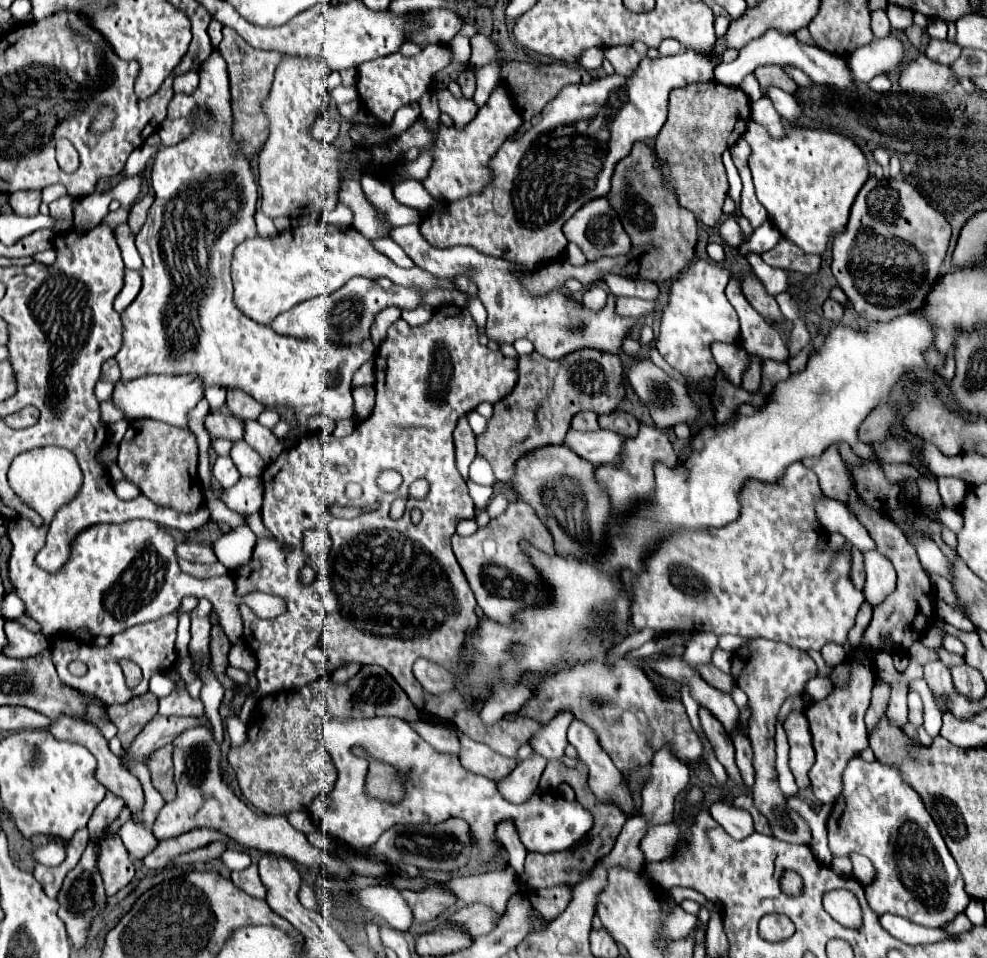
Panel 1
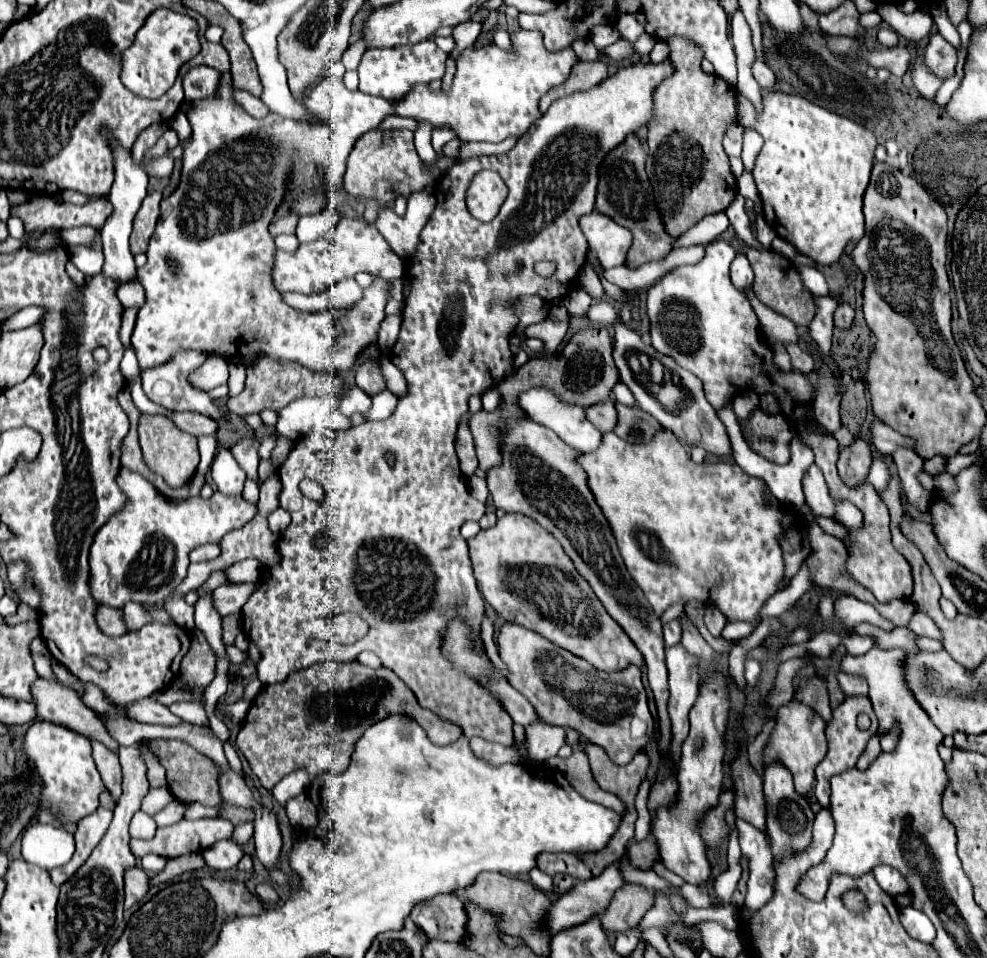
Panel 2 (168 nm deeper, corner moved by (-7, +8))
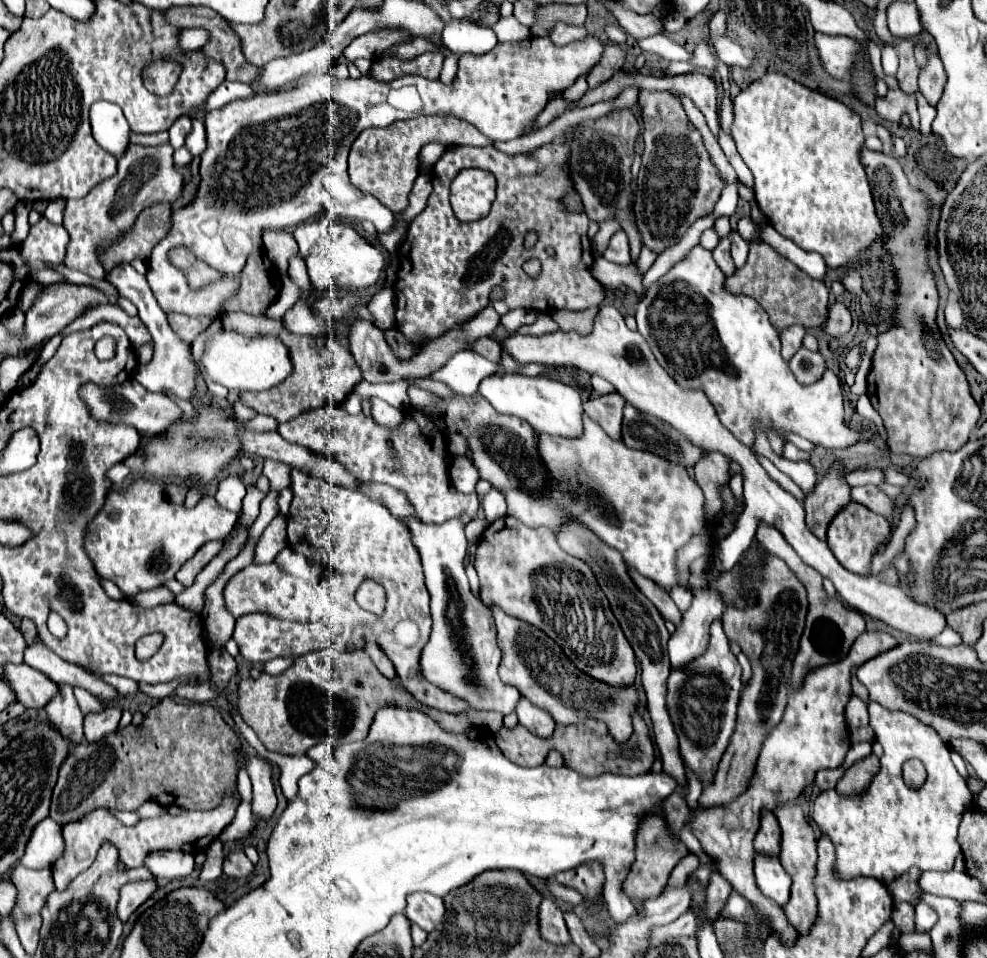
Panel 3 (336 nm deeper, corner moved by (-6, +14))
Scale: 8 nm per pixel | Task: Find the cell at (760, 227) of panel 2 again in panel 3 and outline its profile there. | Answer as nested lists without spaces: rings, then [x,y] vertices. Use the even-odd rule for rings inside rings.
[[[757,243],[749,249],[747,263],[737,269],[731,277],[725,279],[725,287],[729,285],[729,293],[747,295],[759,301],[759,305],[767,311],[771,325],[781,333],[791,325],[803,325],[807,329],[819,327],[827,321],[827,287],[823,281],[809,277],[799,267],[795,267],[785,257],[777,255],[769,245]]]

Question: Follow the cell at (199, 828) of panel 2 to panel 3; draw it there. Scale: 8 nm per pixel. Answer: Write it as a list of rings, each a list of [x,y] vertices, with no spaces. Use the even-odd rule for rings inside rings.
[[[225,793],[225,799],[223,799],[223,803],[217,809],[209,809],[209,811],[183,811],[179,815],[163,813],[163,815],[157,815],[157,817],[151,817],[151,819],[141,819],[133,827],[121,825],[105,809],[95,809],[95,811],[87,813],[83,819],[63,825],[63,843],[65,843],[65,849],[63,849],[63,855],[51,865],[55,889],[57,891],[63,891],[79,873],[83,873],[85,869],[89,869],[93,865],[93,861],[97,857],[97,851],[99,851],[99,847],[103,843],[111,843],[113,847],[117,847],[119,861],[123,863],[125,869],[141,867],[145,855],[151,853],[151,851],[159,851],[159,849],[177,849],[177,851],[193,853],[193,855],[195,853],[201,853],[233,821],[239,803],[241,801],[235,799],[233,793]]]

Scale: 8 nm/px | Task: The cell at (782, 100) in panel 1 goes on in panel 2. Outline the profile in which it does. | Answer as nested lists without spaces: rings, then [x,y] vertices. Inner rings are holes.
[[[754,61],[754,63],[752,63],[752,73],[754,73],[754,79],[758,81],[758,85],[760,85],[762,89],[772,91],[772,89],[776,87],[776,83],[778,83],[774,71],[772,71],[766,63],[762,63],[762,61]]]

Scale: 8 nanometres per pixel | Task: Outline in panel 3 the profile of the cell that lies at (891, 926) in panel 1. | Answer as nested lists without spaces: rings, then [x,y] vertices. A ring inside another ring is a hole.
[[[919,903],[915,907],[915,913],[917,913],[917,931],[919,933],[927,933],[935,923],[937,923],[937,911],[933,911],[929,905],[923,905]]]

